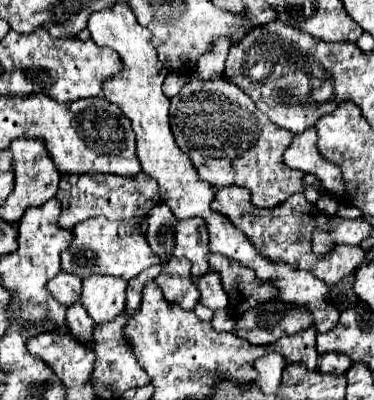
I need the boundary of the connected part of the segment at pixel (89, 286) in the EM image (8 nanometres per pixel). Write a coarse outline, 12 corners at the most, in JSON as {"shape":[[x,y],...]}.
{"shape":[[94,275],[80,303],[98,325],[122,313],[126,281]]}

